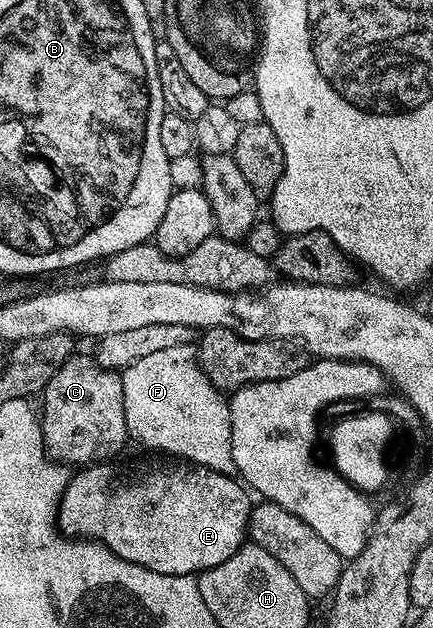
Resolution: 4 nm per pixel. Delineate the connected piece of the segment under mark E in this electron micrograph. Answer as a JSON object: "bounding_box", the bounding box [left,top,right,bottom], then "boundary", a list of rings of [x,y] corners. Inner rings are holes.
{"bounding_box":[57,461,253,575],"boundary":[[[104,461],[94,465],[84,466],[82,469],[70,476],[67,481],[65,493],[59,499],[59,518],[57,526],[62,534],[77,539],[89,539],[104,543],[117,557],[125,561],[133,561],[133,565],[141,565],[145,569],[153,569],[153,573],[169,573],[170,575],[195,575],[213,569],[213,565],[221,565],[237,553],[237,549],[243,546],[248,538],[247,522],[251,516],[253,506],[252,496],[248,488],[244,486],[238,478],[230,475],[222,475],[208,467],[198,467],[196,463],[186,461],[163,461],[156,467],[147,467],[144,471],[135,471],[132,475],[126,475],[123,471],[118,471],[115,467],[110,467],[110,462]]]}

